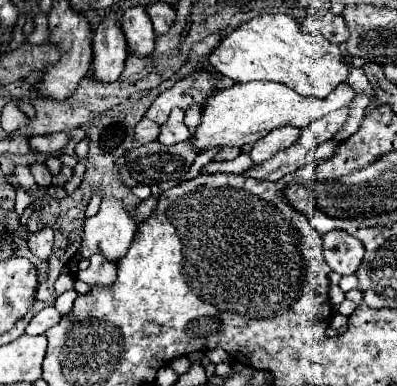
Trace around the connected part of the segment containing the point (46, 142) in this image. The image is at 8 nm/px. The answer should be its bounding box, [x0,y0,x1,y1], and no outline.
[29,133,69,153]

